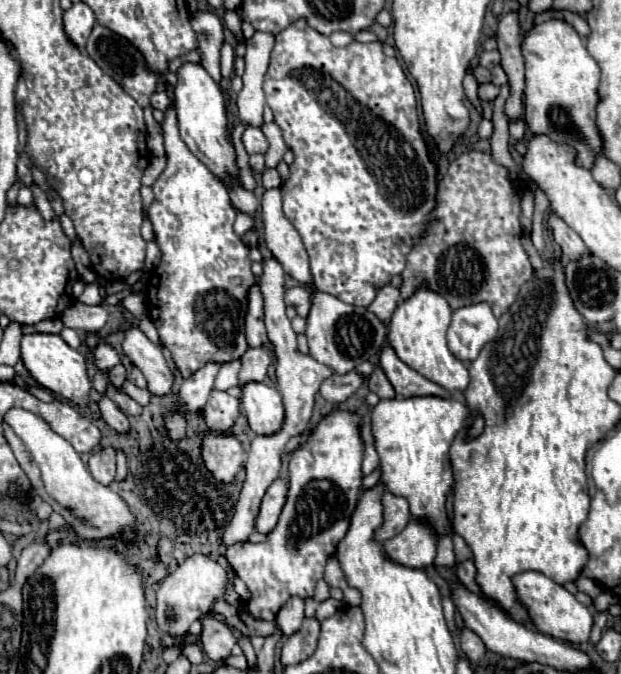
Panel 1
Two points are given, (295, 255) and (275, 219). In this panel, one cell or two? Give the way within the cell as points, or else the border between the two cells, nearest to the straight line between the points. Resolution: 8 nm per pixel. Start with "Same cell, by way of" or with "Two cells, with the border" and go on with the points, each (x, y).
Same cell, by way of (285, 248)

